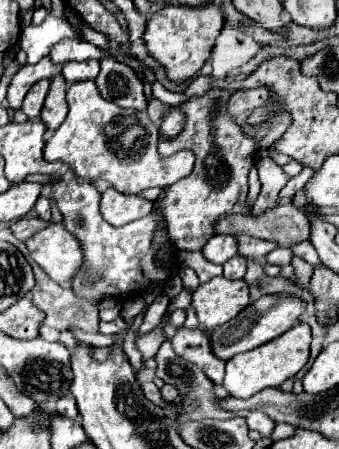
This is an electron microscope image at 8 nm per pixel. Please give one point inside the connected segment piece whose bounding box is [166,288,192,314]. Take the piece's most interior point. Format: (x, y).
(183, 299)

